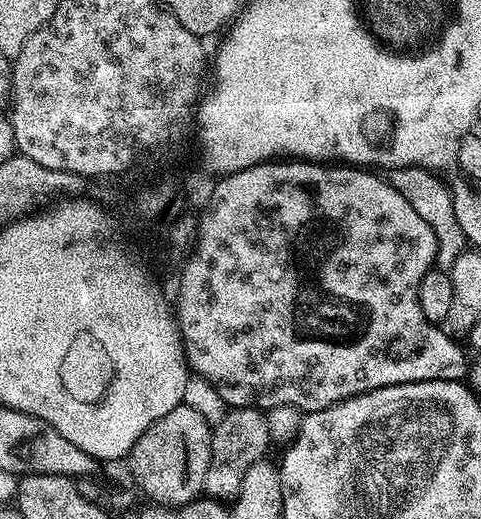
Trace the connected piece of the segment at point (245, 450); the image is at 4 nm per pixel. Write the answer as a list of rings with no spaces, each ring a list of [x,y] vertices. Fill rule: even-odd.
[[[230,408],[226,418],[212,426],[212,430],[211,463],[207,467],[204,492],[213,499],[233,499],[243,484],[243,475],[247,475],[247,470],[268,454],[265,452],[271,446],[271,421],[258,408]]]

